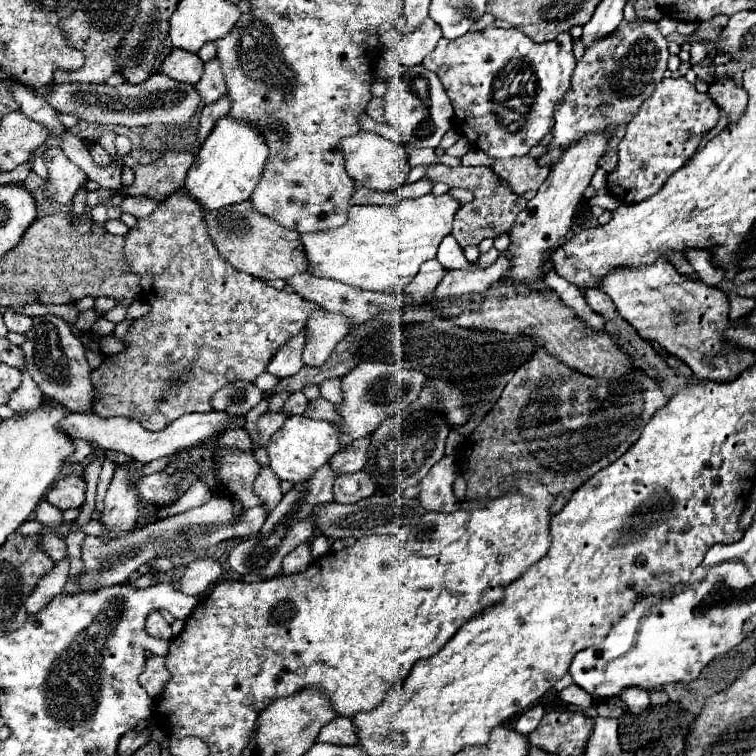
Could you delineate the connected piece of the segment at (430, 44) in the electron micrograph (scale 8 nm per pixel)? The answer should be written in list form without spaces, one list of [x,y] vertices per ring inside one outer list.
[[[427,18],[421,28],[413,30],[411,34],[403,34],[397,46],[393,48],[393,56],[403,66],[415,66],[421,64],[423,58],[437,46],[441,38],[441,28],[437,28],[437,22]]]

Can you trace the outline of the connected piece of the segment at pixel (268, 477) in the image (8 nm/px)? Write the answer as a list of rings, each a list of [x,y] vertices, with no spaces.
[[[261,466],[259,476],[255,478],[253,490],[255,490],[255,494],[263,500],[263,504],[269,510],[273,510],[281,502],[281,498],[283,498],[281,486],[279,486],[279,478],[275,476],[275,472],[269,466]]]

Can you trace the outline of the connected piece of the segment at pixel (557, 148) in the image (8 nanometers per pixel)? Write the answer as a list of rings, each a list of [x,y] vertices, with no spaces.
[[[623,20],[613,36],[593,40],[575,66],[571,90],[565,94],[565,100],[557,104],[557,112],[553,114],[555,124],[551,130],[553,140],[549,142],[547,152],[537,158],[537,164],[553,168],[561,154],[587,134],[603,132],[607,138],[613,138],[617,128],[629,124],[641,104],[655,92],[667,70],[667,58],[667,40],[659,32],[655,20]]]

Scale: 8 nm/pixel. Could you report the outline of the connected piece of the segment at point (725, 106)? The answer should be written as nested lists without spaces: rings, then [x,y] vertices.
[[[727,76],[715,80],[709,88],[709,96],[727,114],[727,122],[737,122],[747,106],[747,92],[743,86],[735,86]]]

